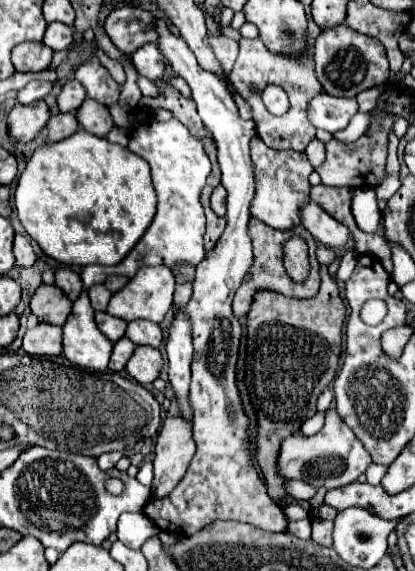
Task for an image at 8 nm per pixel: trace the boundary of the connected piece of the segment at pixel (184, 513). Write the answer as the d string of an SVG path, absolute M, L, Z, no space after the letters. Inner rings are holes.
M156 17L152 25L158 33L160 53L166 57L174 73L190 85L192 99L198 105L198 115L202 117L204 127L216 141L222 185L228 191L228 225L214 251L206 253L204 261L196 265L194 293L186 305L194 337L190 407L194 411L194 441L198 449L190 461L186 475L174 487L174 491L158 501L150 499L144 507L144 513L156 523L160 531L172 535L192 535L216 519L240 521L264 531L282 533L286 531L288 521L282 513L282 507L266 493L266 485L252 465L252 453L246 433L248 417L244 415L240 395L234 383L234 367L238 357L242 325L232 315L230 305L240 281L244 279L252 263L252 245L246 227L250 219L248 205L254 197L254 169L248 153L248 143L256 135L256 129L252 121L244 121L238 115L238 107L226 83L218 75L204 71L196 63L196 57L190 51L190 47L180 37L170 33L168 23Z

